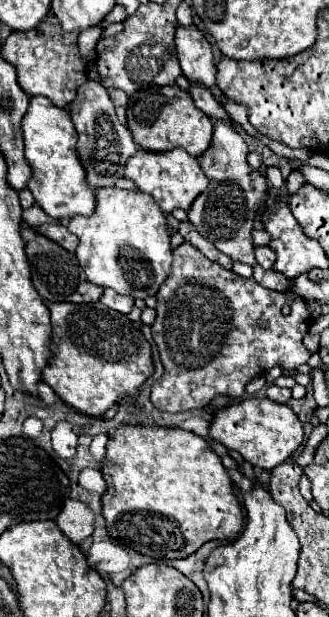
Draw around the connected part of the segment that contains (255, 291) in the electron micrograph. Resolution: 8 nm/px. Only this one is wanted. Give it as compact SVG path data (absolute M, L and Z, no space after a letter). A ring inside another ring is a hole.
M183 242L179 248L175 248L173 272L159 288L157 318L151 326L155 344L161 354L161 362L165 366L165 374L151 388L153 406L165 412L205 408L217 394L241 398L245 394L245 386L253 378L267 374L273 366L281 366L283 370L295 370L305 364L311 358L311 352L305 348L303 336L309 330L311 314L301 296L295 296L291 300L289 312L283 314L287 302L287 292L275 292L263 288L259 282L255 282L255 278L237 276L221 264L205 258L189 242ZM257 320L265 320L267 326L257 326Z

